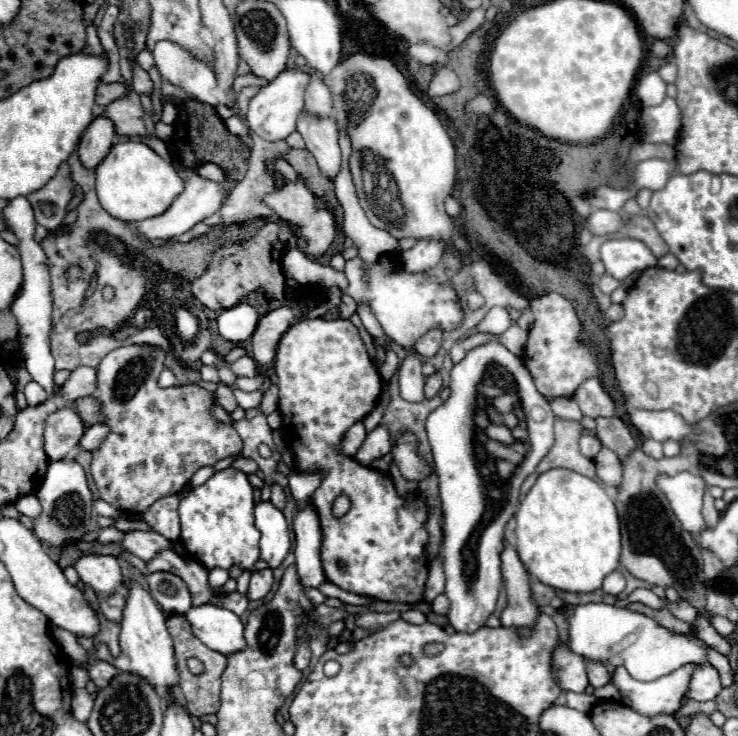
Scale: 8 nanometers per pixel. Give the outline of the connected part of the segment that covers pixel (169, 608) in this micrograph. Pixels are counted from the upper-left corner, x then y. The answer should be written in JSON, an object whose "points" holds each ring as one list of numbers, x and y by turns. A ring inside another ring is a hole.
{"points":[[154,572,148,578,148,588,154,600,162,606,162,610,172,614,186,614,192,608,188,586,182,578,172,572]]}

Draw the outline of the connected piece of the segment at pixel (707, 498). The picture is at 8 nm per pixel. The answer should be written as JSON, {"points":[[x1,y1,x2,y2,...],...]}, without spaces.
{"points":[[708,486,704,488,704,508,702,508,702,514,704,514,708,526,714,526,718,522,718,518,720,518,720,512,714,508,714,498,710,496,710,488]]}

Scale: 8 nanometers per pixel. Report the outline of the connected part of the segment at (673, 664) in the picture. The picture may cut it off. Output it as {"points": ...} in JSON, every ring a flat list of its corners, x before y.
{"points":[[578,604,566,620,570,636,568,648,574,654,600,664,612,664,614,668,624,666,636,680,656,680,686,664,708,664,708,650,690,636,678,634,646,614,632,612,628,608,612,604]]}

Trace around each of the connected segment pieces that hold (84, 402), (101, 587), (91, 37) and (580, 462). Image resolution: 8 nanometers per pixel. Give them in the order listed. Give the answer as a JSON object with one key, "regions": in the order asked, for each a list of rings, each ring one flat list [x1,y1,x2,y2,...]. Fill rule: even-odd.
{"regions":[[[88,396,88,398,82,398,76,402,78,406,78,412,80,412,80,418,86,426,92,426,96,422,102,422,102,412,98,408,98,400,94,396]],[[84,554,74,564,80,580,94,588,100,596,110,596,122,586,120,566,114,556,100,554]],[[88,26,86,28,86,46,84,46,84,54,92,54,92,56,102,56,102,44,96,36,96,28]],[[556,420,554,422,554,436,556,436,556,442,554,446,550,448,550,452,540,460,538,468,534,474,530,474,522,488,520,488,520,496,524,496,536,482,536,478,546,472,546,470,552,470,552,468,568,468,568,470,574,470,574,472,580,472,588,478,596,478,596,468,594,468,594,462,586,456,580,454,578,450,578,440,580,440,580,430,582,430,582,424,578,422,570,422,570,420]]]}

